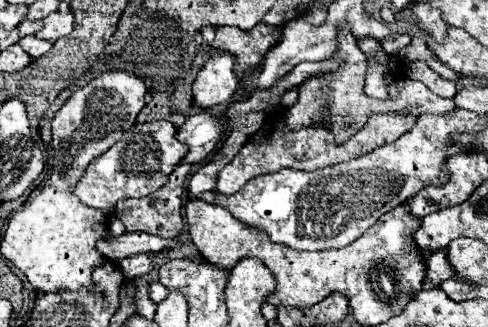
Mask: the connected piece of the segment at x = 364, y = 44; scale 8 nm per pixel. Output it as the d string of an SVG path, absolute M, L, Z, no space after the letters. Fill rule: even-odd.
M358 38L358 48L366 54L366 56L376 56L380 52L380 42L374 40L374 38Z

